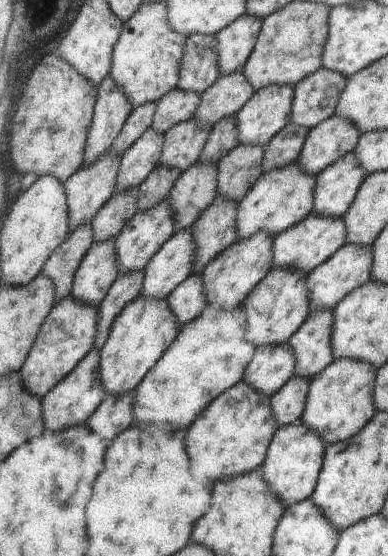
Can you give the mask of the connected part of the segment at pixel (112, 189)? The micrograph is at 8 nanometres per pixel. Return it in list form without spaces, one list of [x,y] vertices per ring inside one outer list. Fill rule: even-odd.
[[[110,149],[103,158],[93,163],[91,167],[89,165],[83,165],[80,170],[65,182],[64,192],[67,193],[68,201],[68,224],[70,225],[71,230],[77,229],[77,227],[84,226],[85,223],[91,222],[101,210],[104,209],[104,206],[108,203],[109,199],[116,194],[116,183],[119,181],[119,170],[120,170],[120,156],[115,155],[113,150]]]

